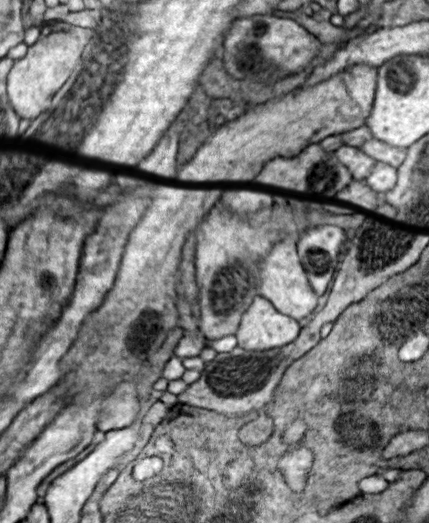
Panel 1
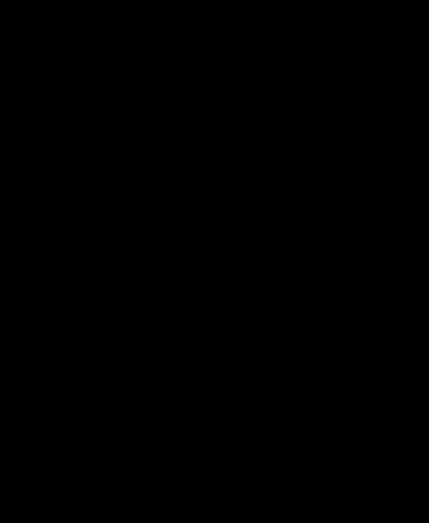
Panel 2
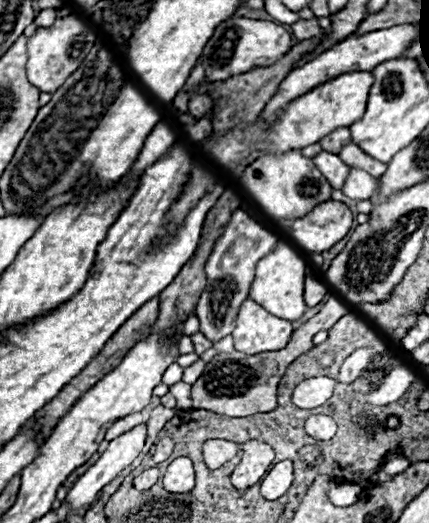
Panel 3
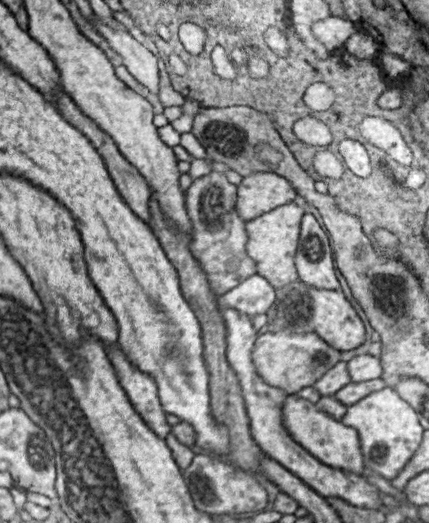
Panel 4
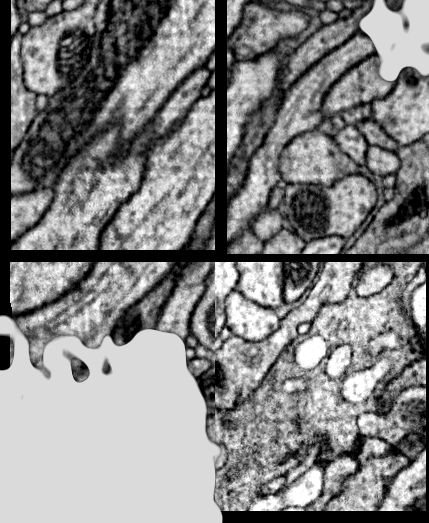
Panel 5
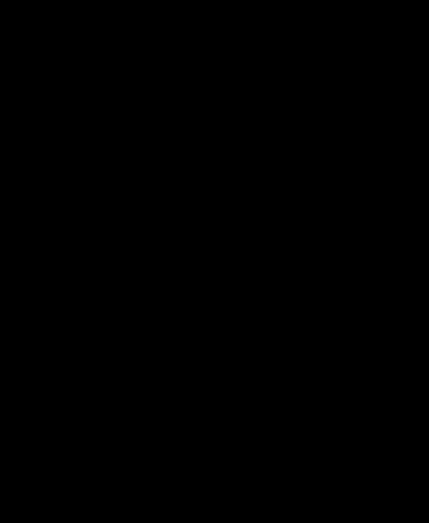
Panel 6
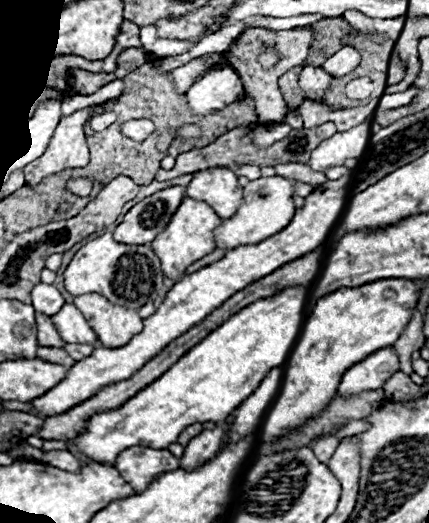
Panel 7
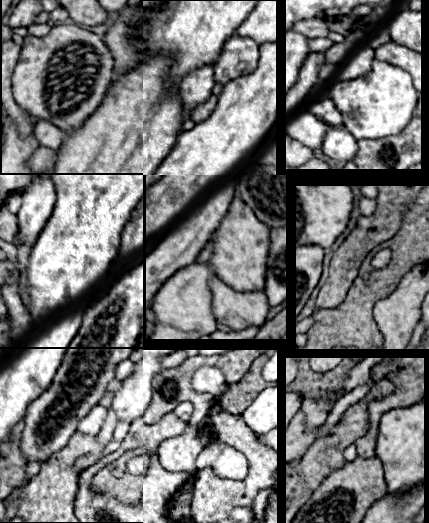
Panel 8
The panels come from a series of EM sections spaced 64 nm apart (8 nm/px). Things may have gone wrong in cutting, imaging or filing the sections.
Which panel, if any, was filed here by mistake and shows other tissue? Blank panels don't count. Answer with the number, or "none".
none

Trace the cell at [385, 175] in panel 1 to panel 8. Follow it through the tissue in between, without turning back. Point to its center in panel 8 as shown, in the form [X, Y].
[340, 145]

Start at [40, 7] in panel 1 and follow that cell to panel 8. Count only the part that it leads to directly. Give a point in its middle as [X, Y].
[24, 15]

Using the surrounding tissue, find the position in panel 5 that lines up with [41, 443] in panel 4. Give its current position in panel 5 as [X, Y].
[73, 59]

